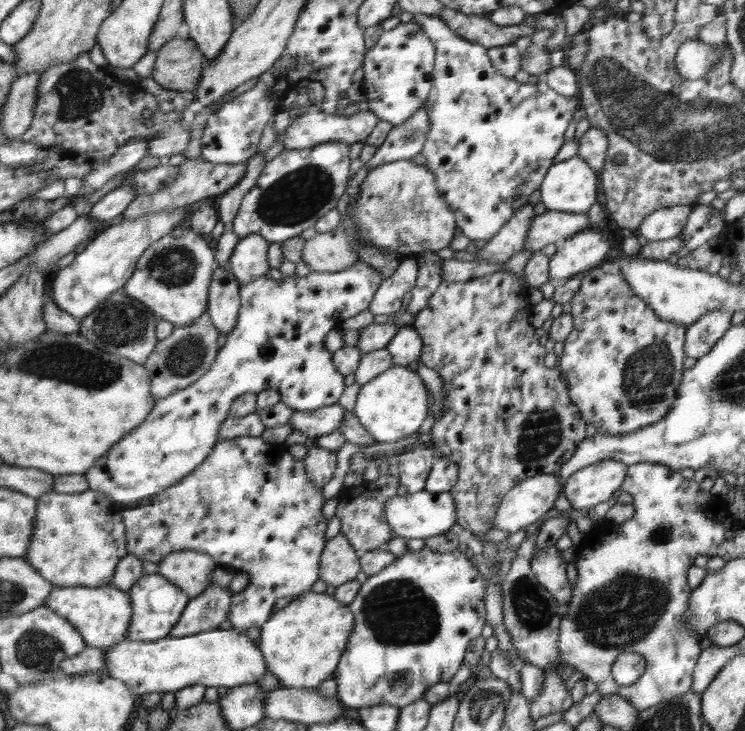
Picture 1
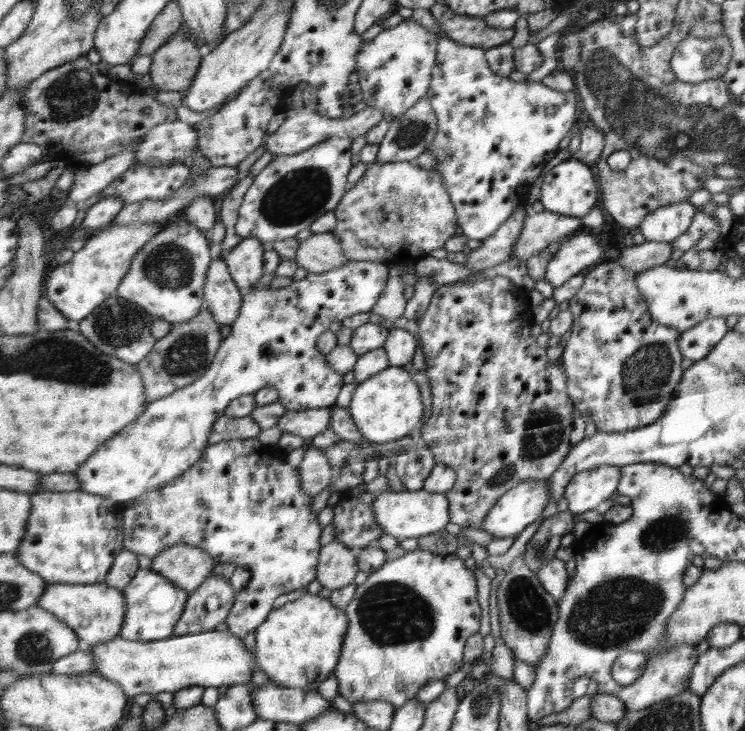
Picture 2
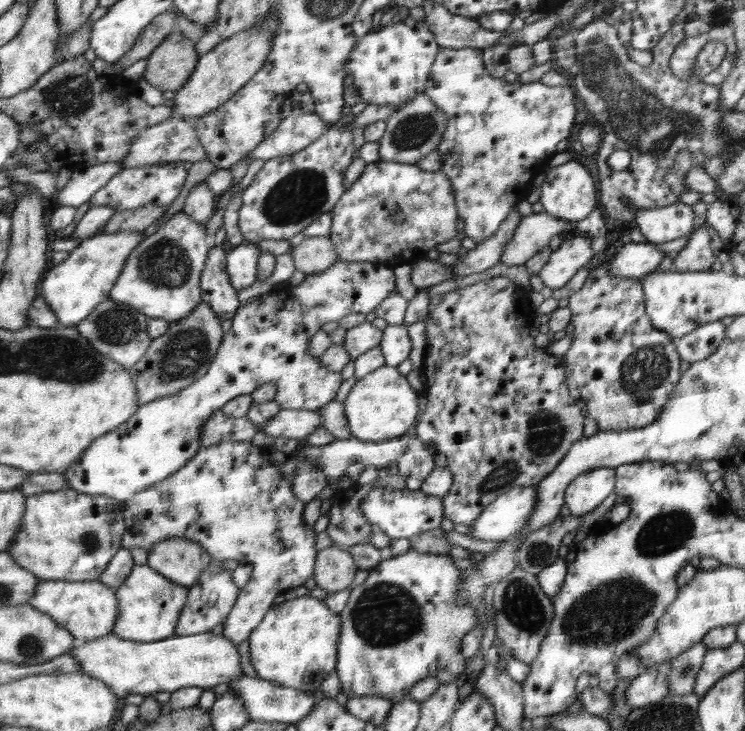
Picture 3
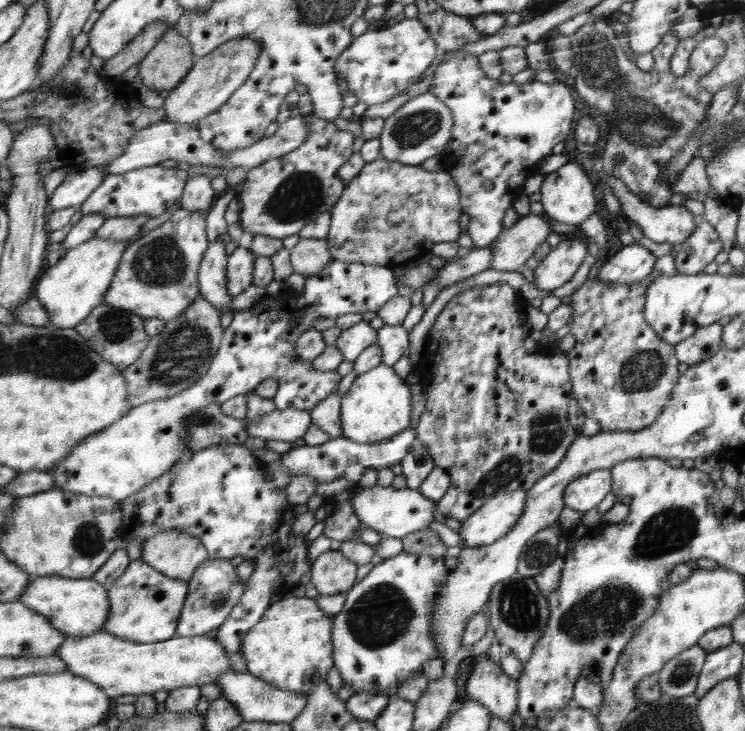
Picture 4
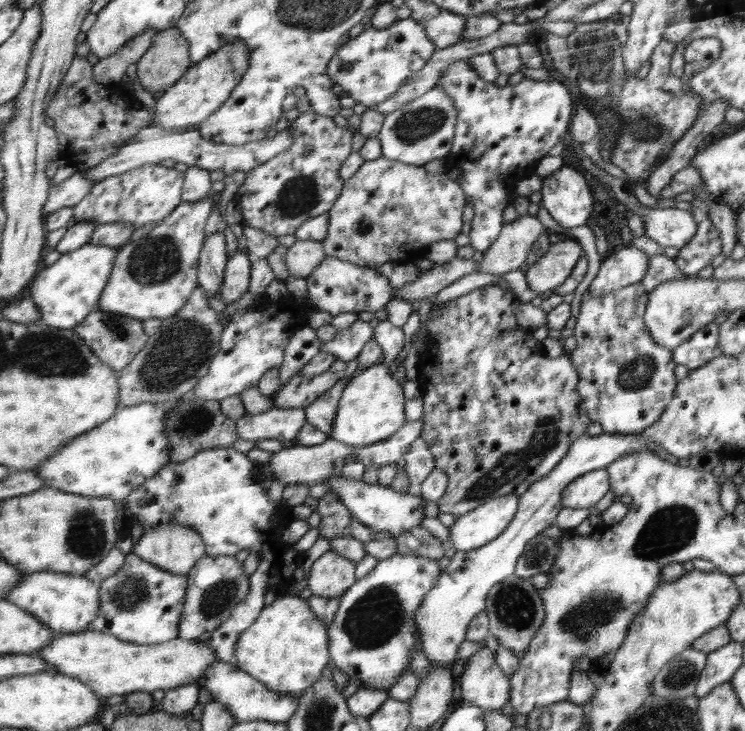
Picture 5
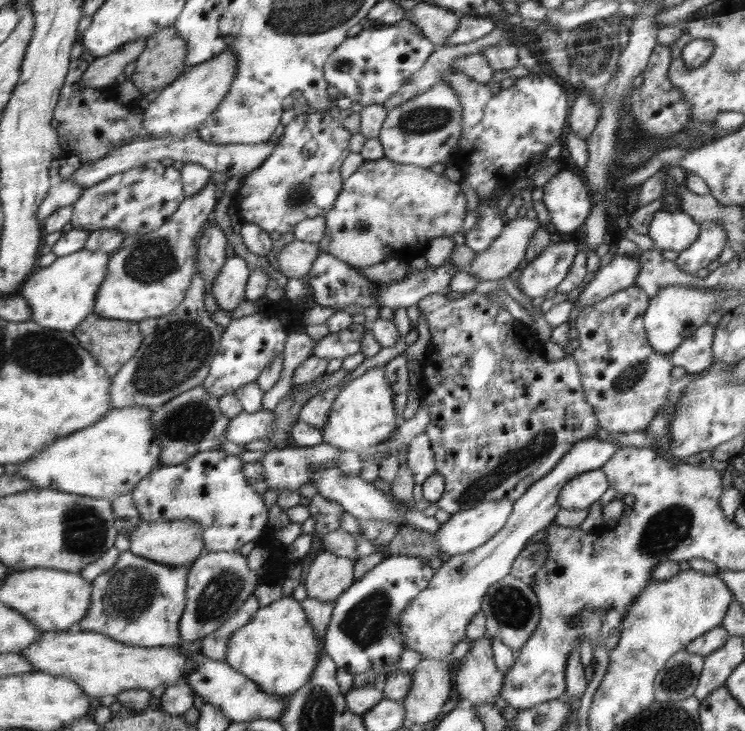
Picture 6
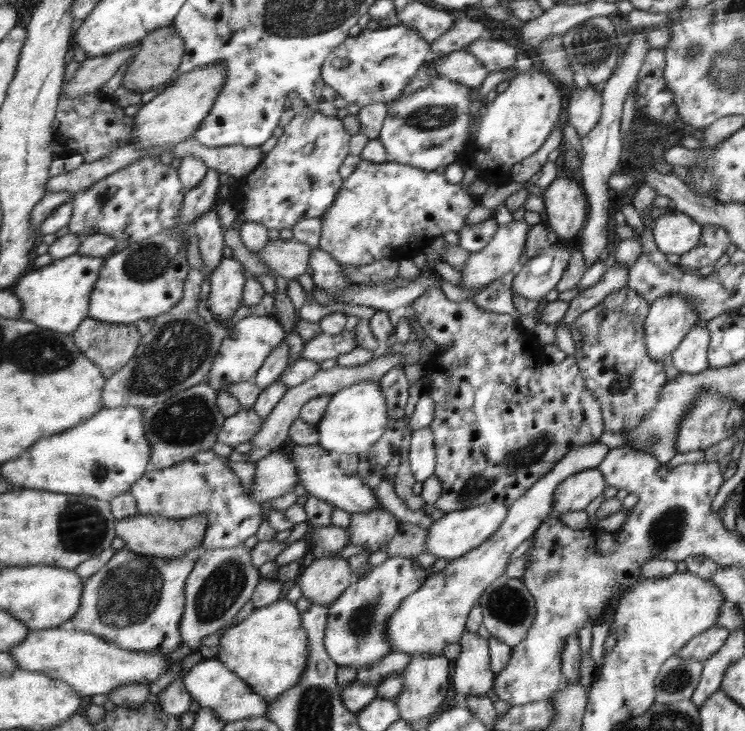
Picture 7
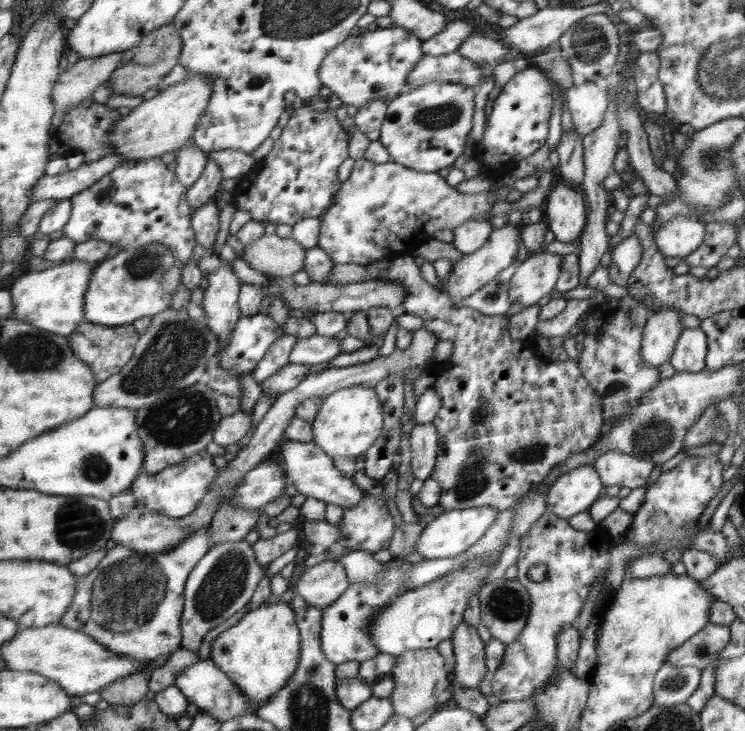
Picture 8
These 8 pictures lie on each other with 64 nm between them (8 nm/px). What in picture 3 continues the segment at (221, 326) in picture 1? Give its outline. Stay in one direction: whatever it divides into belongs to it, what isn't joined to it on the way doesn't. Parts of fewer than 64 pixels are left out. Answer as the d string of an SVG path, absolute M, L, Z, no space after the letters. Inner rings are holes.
M214 245L201 275L201 298L228 325L240 309L238 292L230 284L224 249Z

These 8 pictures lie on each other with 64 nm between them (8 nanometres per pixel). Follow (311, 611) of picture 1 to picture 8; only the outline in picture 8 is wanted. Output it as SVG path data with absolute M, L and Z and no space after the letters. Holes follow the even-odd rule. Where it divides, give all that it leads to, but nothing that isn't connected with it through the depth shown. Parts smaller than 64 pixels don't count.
M278 601L248 610L234 626L220 633L211 645L210 659L232 677L250 703L264 706L270 696L288 684L300 662L300 629L287 602Z

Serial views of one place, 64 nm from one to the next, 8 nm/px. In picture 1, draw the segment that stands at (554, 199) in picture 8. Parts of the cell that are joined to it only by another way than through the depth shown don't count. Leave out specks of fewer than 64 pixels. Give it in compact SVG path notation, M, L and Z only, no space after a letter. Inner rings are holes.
M578 155L558 162L539 186L541 202L547 210L588 212L596 202L598 175Z

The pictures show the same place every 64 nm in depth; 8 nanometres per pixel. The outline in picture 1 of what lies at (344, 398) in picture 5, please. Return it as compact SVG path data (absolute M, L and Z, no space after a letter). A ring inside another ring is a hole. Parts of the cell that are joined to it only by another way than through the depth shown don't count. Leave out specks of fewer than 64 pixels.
M394 365L360 386L352 412L379 443L395 443L416 433L428 416L428 392L422 378L407 366Z

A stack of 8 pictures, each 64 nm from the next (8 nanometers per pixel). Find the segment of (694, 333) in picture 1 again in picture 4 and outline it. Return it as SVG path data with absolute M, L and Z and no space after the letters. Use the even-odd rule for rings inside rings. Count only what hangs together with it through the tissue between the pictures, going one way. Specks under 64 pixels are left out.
M713 323L702 327L689 339L676 344L677 360L694 366L709 360L721 351L724 344L724 328L722 324Z

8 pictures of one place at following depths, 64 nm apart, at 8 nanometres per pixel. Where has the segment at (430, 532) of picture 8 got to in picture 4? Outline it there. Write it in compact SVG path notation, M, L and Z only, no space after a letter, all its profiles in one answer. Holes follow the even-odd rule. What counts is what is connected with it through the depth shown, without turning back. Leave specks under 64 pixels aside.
M526 489L502 493L485 502L484 506L465 519L457 532L466 547L486 546L509 534L528 506Z

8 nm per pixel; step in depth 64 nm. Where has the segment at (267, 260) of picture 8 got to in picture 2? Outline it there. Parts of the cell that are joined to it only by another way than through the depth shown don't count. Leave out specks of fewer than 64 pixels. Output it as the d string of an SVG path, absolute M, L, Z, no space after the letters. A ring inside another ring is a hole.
M332 232L312 234L300 242L294 260L299 267L316 274L340 268L350 261L340 237Z

